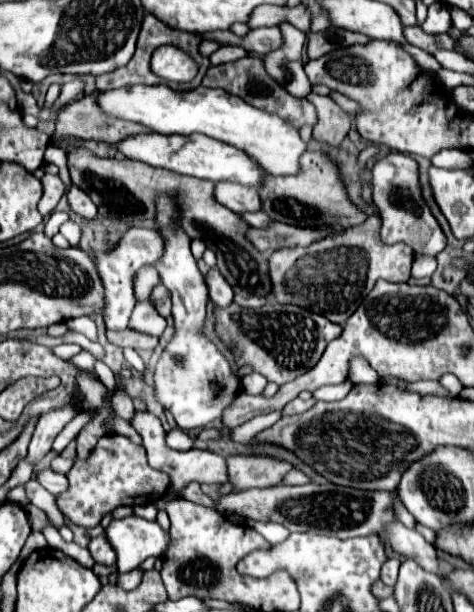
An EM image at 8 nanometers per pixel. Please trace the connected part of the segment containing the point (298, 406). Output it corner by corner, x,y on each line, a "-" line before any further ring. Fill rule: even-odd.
295,398
295,400
291,400
283,410
281,410
281,414
283,416
293,416
293,414
301,414
301,412
305,412
305,410
309,410
311,406
315,404
315,398
309,398
309,400
301,400
301,398

